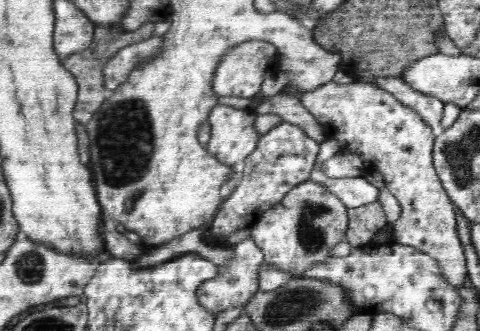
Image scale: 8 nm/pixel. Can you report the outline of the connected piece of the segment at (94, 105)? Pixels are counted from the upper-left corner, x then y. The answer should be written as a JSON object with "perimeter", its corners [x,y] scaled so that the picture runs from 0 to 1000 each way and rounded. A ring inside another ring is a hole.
{"perimeter":[[[308,69],[300,82],[285,85],[281,94],[265,94],[250,79],[238,82],[208,82],[200,79],[194,118],[173,154],[152,163],[148,172],[135,178],[135,199],[154,236],[160,242],[165,275],[160,290],[160,311],[156,332],[171,338],[190,338],[196,344],[217,302],[227,290],[225,272],[217,260],[213,233],[213,205],[229,172],[238,169],[252,145],[271,139],[279,130],[304,124],[321,109],[321,69]]]}

